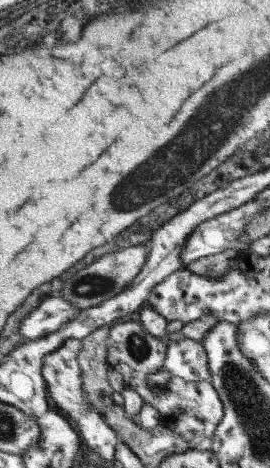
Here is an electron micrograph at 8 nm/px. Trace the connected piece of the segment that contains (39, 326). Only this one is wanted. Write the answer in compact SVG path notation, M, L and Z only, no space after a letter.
M60 295L47 297L40 306L21 323L20 336L26 340L48 336L52 331L62 328L66 322L73 320L84 309L78 309Z

